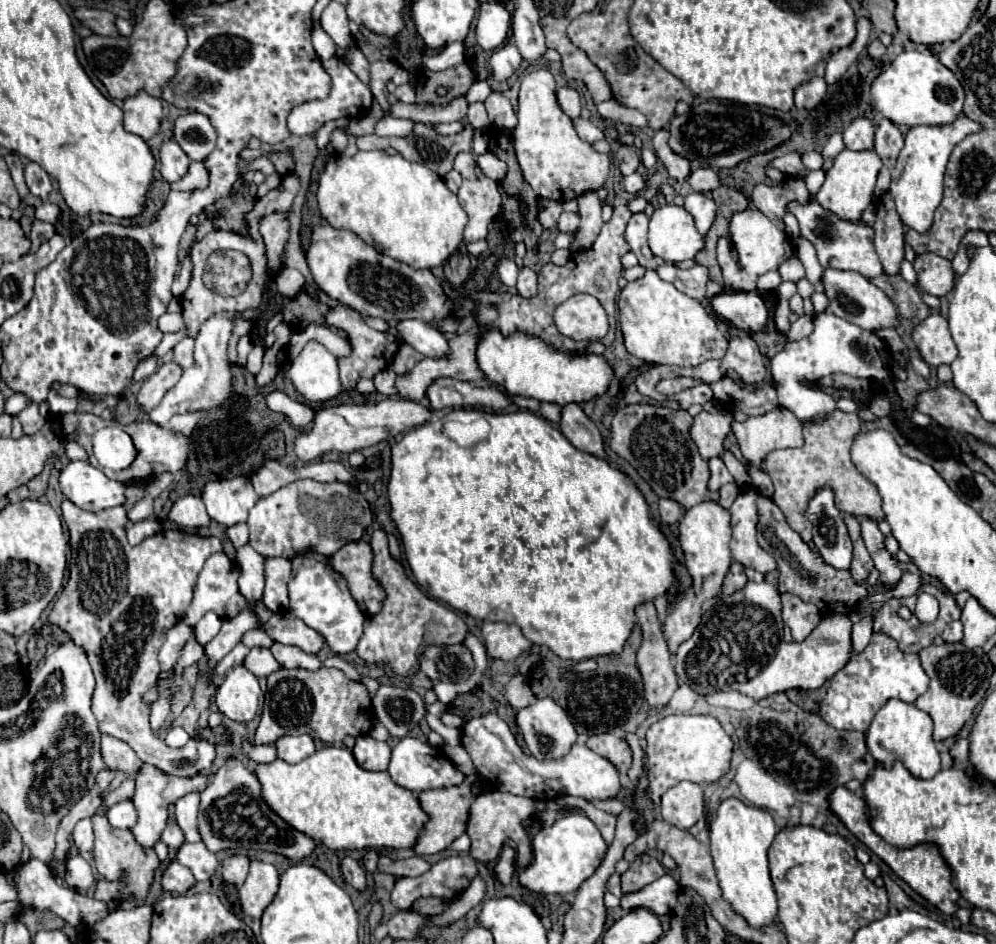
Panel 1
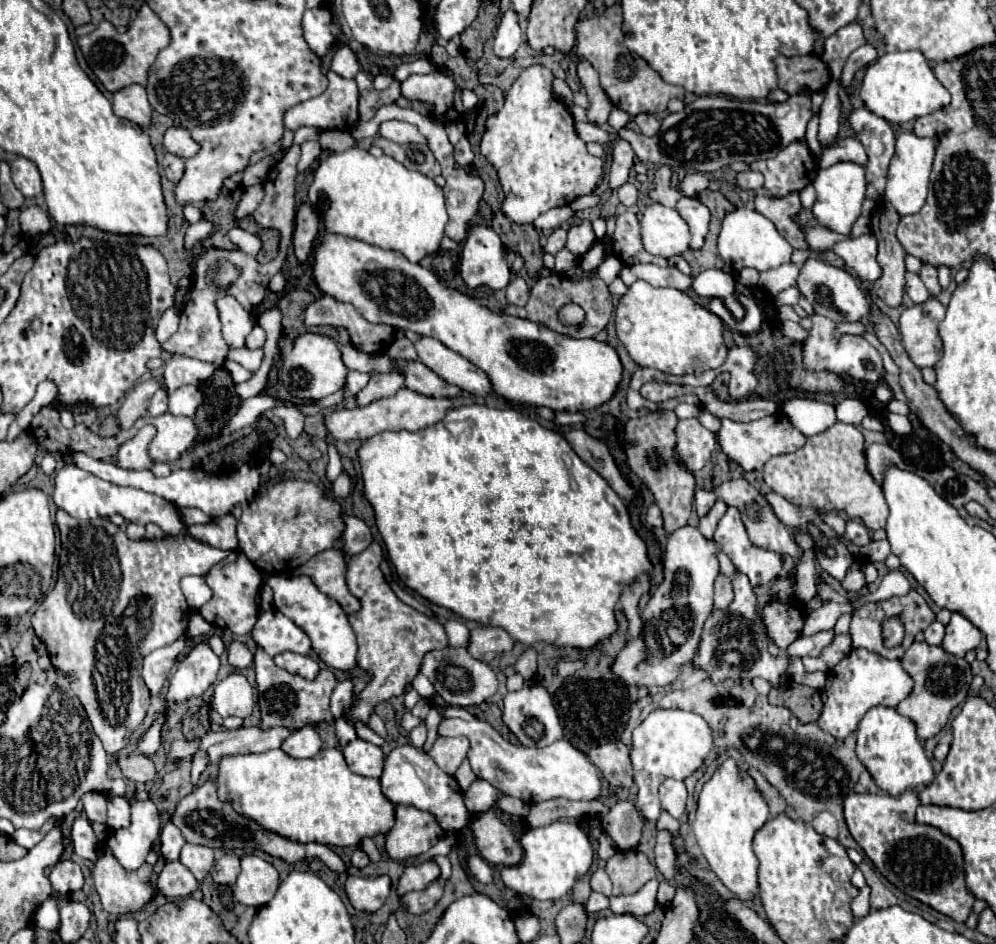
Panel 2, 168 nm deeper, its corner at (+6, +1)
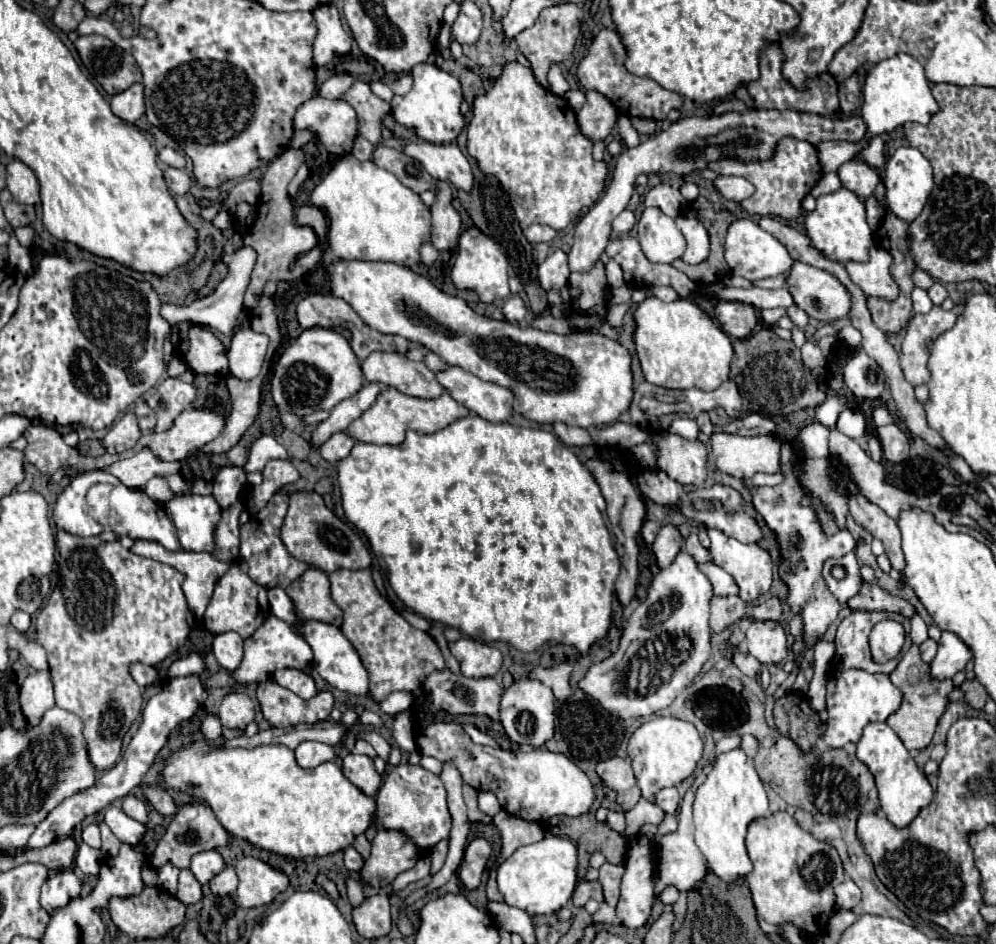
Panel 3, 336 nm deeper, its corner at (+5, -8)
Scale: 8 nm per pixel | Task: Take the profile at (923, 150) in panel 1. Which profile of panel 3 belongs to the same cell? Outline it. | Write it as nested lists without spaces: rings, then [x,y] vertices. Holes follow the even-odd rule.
[[[899,147],[887,161],[885,165],[885,187],[887,187],[887,207],[901,217],[903,221],[911,223],[913,219],[919,217],[923,211],[927,197],[933,189],[933,173],[931,173],[931,163],[913,147]]]

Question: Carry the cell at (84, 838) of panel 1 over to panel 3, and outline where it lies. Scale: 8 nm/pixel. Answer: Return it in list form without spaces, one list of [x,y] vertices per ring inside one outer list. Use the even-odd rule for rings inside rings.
[[[81,843],[75,855],[75,865],[85,873],[85,875],[97,875],[101,867],[101,851],[89,847],[87,843]]]

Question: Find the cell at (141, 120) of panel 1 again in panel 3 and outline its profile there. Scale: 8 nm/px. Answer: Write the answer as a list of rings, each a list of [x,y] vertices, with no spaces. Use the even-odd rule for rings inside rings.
[[[135,83],[131,85],[127,91],[115,95],[111,99],[111,111],[127,121],[127,123],[135,123],[143,113],[145,113],[145,103],[143,103],[143,85]]]

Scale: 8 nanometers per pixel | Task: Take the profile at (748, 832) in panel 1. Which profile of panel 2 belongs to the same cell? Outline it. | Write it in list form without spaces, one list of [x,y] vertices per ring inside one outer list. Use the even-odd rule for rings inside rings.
[[[726,758],[702,786],[692,828],[712,872],[726,888],[744,900],[752,900],[758,892],[758,858],[752,852],[752,838],[766,822],[766,798],[756,788],[756,782],[748,776],[748,772],[734,758]]]

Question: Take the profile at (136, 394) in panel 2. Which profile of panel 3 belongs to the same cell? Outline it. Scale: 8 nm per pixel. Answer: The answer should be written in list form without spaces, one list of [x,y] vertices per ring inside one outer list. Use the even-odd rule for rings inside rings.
[[[127,411],[109,429],[109,433],[103,439],[103,445],[105,445],[107,453],[121,453],[125,449],[131,449],[139,437],[141,437],[141,431],[137,425],[137,415],[133,411]]]

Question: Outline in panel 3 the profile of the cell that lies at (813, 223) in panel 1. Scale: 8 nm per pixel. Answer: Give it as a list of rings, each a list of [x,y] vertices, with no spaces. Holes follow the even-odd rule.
[[[871,247],[869,261],[847,261],[845,269],[851,281],[859,285],[867,297],[885,297],[893,301],[899,295],[899,287],[889,275],[889,265],[889,253],[885,249]]]

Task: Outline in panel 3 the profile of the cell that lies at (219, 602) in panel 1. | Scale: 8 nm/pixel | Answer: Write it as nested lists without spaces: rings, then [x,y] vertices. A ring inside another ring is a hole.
[[[245,561],[233,563],[231,569],[215,585],[215,593],[211,597],[211,603],[209,603],[207,611],[205,611],[205,615],[203,615],[203,625],[215,635],[235,631],[243,639],[251,637],[255,633],[255,629],[265,621],[263,611],[261,611],[261,607],[257,603],[257,597],[253,597],[251,589],[253,589],[253,581],[247,575]]]

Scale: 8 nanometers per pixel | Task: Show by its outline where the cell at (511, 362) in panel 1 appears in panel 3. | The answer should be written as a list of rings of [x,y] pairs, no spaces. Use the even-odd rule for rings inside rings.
[[[339,259],[325,269],[331,295],[347,301],[371,329],[401,335],[427,347],[447,365],[457,365],[437,371],[437,381],[455,401],[491,423],[505,423],[515,409],[537,423],[561,421],[587,429],[617,421],[631,405],[631,355],[611,337],[601,333],[555,335],[489,319],[399,263]]]

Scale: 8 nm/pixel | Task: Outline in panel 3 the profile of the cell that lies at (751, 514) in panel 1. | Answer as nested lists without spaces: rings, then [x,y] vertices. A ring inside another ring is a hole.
[[[709,529],[709,539],[711,539],[709,551],[713,555],[713,563],[723,567],[729,575],[733,575],[733,579],[739,585],[739,597],[743,601],[753,603],[755,599],[759,599],[761,595],[765,595],[771,589],[771,583],[773,583],[773,561],[771,561],[771,555],[765,549],[761,549],[759,545],[739,543],[737,539],[727,537],[719,529]]]

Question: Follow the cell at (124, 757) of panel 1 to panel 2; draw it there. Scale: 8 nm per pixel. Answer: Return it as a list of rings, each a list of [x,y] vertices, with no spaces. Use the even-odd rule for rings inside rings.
[[[128,754],[126,758],[118,760],[118,766],[122,768],[122,774],[138,784],[150,782],[156,778],[156,768],[154,762],[148,756],[136,756],[136,754]]]

